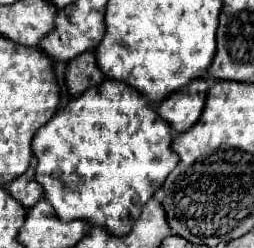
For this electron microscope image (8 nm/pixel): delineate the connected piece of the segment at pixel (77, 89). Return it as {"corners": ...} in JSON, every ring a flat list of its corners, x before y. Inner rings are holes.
{"corners":[[92,51,82,53,80,57,72,59,66,67,66,87,72,97,78,97,92,85,100,85,104,79,106,77,98,69]]}

